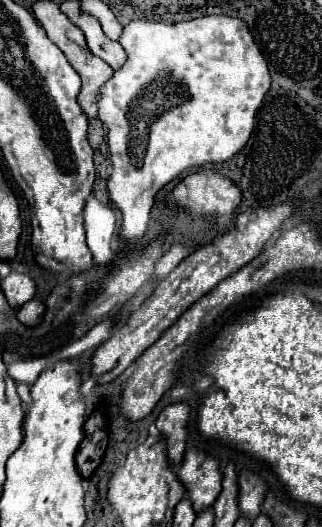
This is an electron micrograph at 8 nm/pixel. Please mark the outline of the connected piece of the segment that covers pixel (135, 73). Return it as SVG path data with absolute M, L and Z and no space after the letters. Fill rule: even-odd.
M203 16L203 18L195 18L195 20L187 20L187 22L177 22L177 24L163 24L163 22L149 22L149 20L139 20L139 22L131 22L123 28L123 36L121 36L121 46L127 52L127 62L123 64L123 68L119 68L113 78L109 82L103 84L103 88L99 90L99 120L109 128L109 154L111 154L111 162L113 162L113 172L107 180L107 190L109 190L109 200L117 206L117 210L121 212L121 230L119 230L119 240L123 244L137 244L147 230L147 222L149 222L149 212L151 206L155 202L155 194L169 184L173 178L177 178L183 170L193 168L193 166L203 166L203 164L215 164L215 162L225 162L229 158L233 158L237 152L241 152L255 128L255 114L271 86L271 76L269 76L269 68L267 62L261 54L261 50L257 48L253 36L249 34L249 28L245 26L243 20L239 18L231 18L231 16ZM169 96L181 96L183 100L177 106L169 108ZM149 112L161 112L149 126Z

